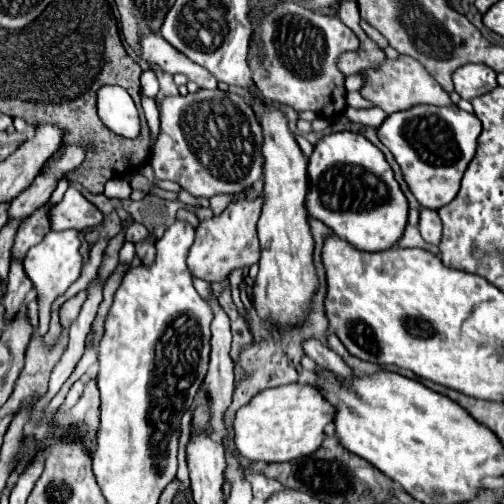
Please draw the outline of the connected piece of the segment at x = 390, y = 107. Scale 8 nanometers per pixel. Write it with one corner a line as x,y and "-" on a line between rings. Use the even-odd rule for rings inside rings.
400,56
398,60
386,60
380,68
376,70
366,70
364,72
364,88
360,90
364,98
374,102
378,108
382,108
386,114
402,112
418,104
434,104
434,106
450,106
450,94
420,66
416,60
408,56

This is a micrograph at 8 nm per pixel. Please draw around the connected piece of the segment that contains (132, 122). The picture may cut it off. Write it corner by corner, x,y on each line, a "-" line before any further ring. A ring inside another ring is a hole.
120,86
100,88
98,116
112,132
120,136
138,136
138,126
141,129
135,103
126,90
120,90

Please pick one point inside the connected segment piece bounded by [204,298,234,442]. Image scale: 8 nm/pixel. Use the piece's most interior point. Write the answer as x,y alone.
219,382

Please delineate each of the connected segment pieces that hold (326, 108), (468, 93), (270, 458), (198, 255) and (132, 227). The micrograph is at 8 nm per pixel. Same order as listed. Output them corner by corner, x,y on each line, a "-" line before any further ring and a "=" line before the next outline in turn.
278,2
258,18
249,44
248,65
266,100
292,106
296,112
312,110
320,118
334,118
346,110
346,76
338,70
338,58
358,48
360,40
338,16
312,12
294,2
=
464,64
454,72
452,78
456,92
466,100
472,100
498,86
496,72
486,64
=
294,382
294,384
288,384
288,386
268,388
260,394
256,394
250,404
246,404
238,410
236,420
234,420
236,450
238,450
240,456
246,456
254,462
268,462
268,464
308,456
322,446
324,428
334,422
334,416
336,416
336,408
324,398
320,388
316,388
316,386
300,386
300,384
=
258,196
254,200
240,200
228,204
228,208
218,216
200,222
196,228
194,244
188,252
188,268
196,278
204,278
208,282
226,280
230,270
252,266
260,260
260,244
256,236
256,222
262,212
264,196
=
130,222
126,228
124,228
124,236
128,242
134,242
134,240
144,240
148,236
148,230
138,224
138,222

